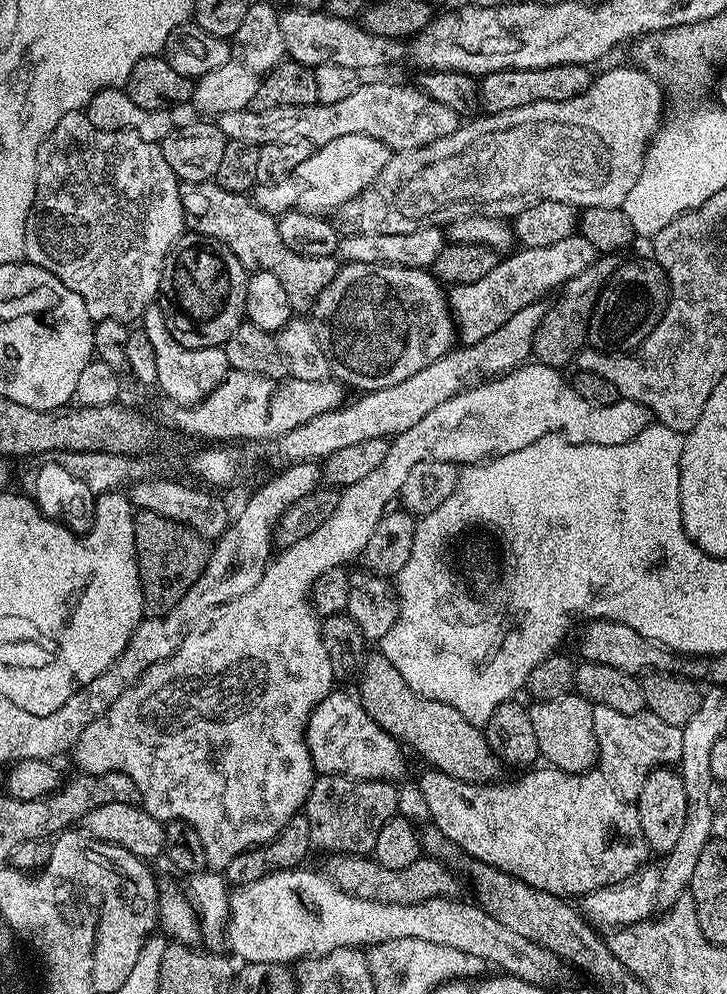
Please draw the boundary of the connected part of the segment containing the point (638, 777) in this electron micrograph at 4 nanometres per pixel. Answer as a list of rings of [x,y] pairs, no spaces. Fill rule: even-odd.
[[[598,704],[593,707],[592,713],[599,771],[604,773],[604,777],[610,781],[623,800],[639,800],[642,786],[652,771],[661,766],[672,766],[677,763],[676,755],[684,748],[685,733],[670,726],[670,722],[662,722],[662,718],[647,710],[635,712],[631,716]]]

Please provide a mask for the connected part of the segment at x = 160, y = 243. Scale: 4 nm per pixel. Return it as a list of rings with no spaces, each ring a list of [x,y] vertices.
[[[82,110],[70,111],[63,115],[61,122],[38,146],[35,156],[35,198],[27,214],[26,238],[24,239],[25,259],[34,265],[54,274],[68,289],[78,294],[86,302],[93,323],[100,323],[108,319],[129,325],[130,320],[141,321],[147,308],[155,303],[155,296],[159,295],[162,270],[165,262],[175,249],[174,245],[186,230],[188,219],[186,204],[180,196],[181,183],[174,170],[166,163],[159,143],[144,140],[134,131],[117,130],[114,133],[104,133],[89,121],[87,113]]]

